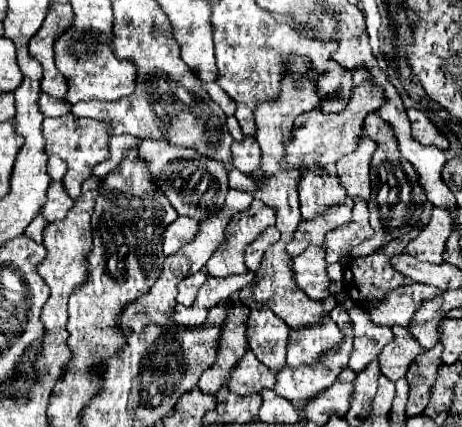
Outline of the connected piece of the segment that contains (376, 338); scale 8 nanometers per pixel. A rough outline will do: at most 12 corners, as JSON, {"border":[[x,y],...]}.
{"border":[[352,307],[354,353],[350,369],[360,373],[394,339],[390,327],[374,325]]}

